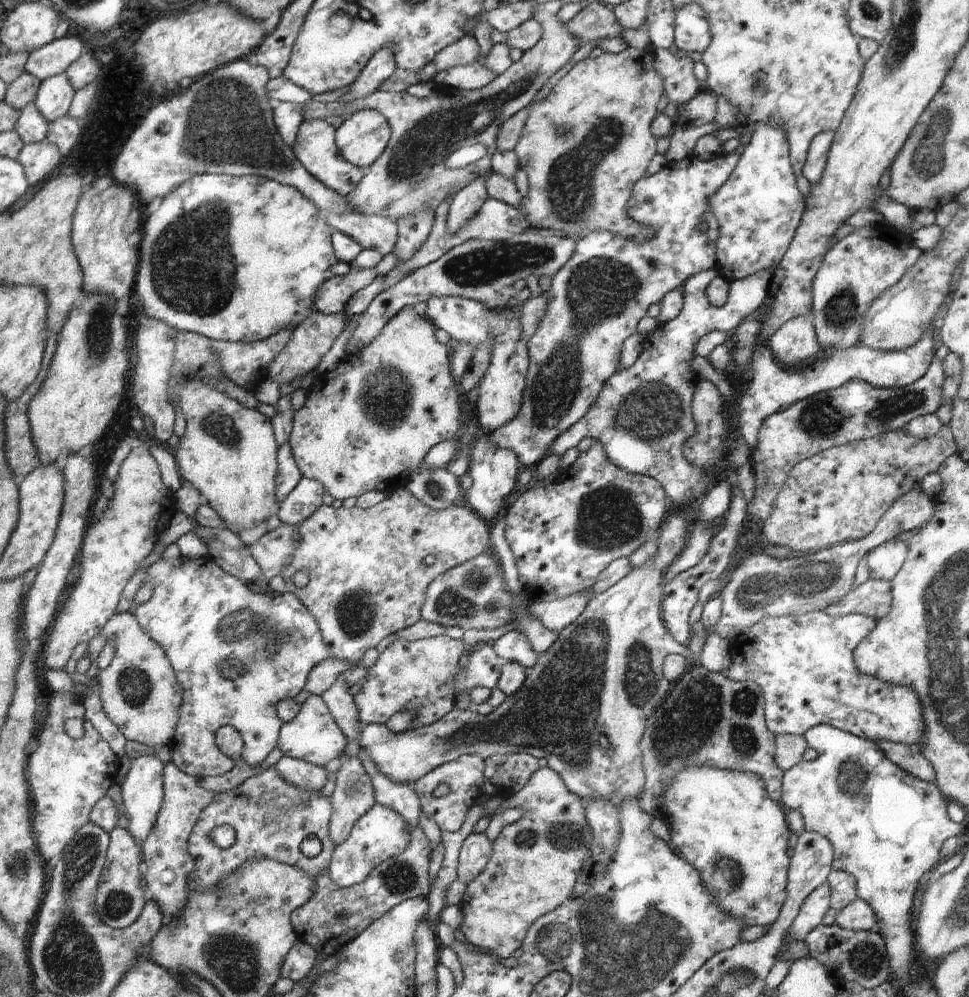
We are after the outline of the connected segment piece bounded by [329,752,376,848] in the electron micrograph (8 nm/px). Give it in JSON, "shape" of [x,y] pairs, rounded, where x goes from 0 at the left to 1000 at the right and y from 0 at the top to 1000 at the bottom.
{"shape":[[[353,754],[351,770],[347,774],[347,791],[341,799],[341,803],[344,814],[340,823],[340,841],[347,851],[360,841],[365,826],[368,826],[369,822],[388,806],[382,780],[369,758],[360,760]]]}

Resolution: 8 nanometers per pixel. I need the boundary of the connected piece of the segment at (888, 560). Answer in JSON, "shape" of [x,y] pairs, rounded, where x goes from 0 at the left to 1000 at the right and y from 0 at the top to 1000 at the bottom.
{"shape":[[[918,542],[898,554],[895,568],[900,581],[921,583],[935,563],[937,548],[931,542]]]}

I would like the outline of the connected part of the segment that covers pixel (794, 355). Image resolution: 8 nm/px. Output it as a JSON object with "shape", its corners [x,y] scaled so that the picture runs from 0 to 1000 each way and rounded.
{"shape":[[[830,316],[807,325],[792,347],[807,365],[815,367],[832,365],[848,353],[838,322]]]}

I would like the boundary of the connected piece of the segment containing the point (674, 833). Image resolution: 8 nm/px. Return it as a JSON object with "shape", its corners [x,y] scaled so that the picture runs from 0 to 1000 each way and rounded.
{"shape":[[[713,769],[704,772],[692,784],[691,789],[687,790],[686,798],[683,799],[686,804],[686,815],[690,818],[690,832],[692,838],[691,847],[696,853],[704,859],[720,876],[727,887],[731,898],[738,904],[740,911],[753,922],[763,924],[768,930],[795,930],[803,922],[804,915],[812,903],[812,888],[814,868],[816,861],[813,860],[813,843],[817,835],[811,825],[809,809],[800,806],[791,795],[787,783],[784,778],[776,774],[768,775],[765,773],[753,773],[750,771],[741,771],[738,769]]]}

